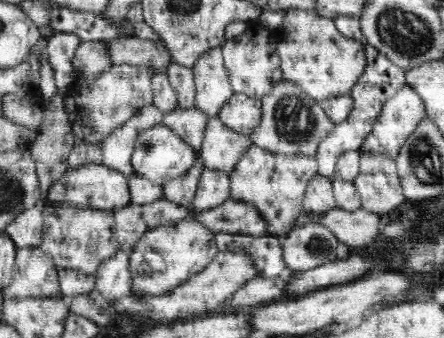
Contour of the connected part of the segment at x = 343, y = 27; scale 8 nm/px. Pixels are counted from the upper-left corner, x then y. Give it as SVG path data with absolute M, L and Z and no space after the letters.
M339 16L334 20L338 30L348 38L353 38L365 46L365 71L361 77L357 77L357 83L351 87L350 95L353 97L353 109L349 117L341 123L335 124L335 129L327 134L327 137L318 145L315 158L318 163L318 174L329 176L331 180L335 179L335 165L338 157L343 153L360 149L362 141L371 133L373 124L377 119L383 104L385 104L399 89L406 84L406 70L396 66L384 53L375 49L363 35L360 28L359 18L351 16Z

